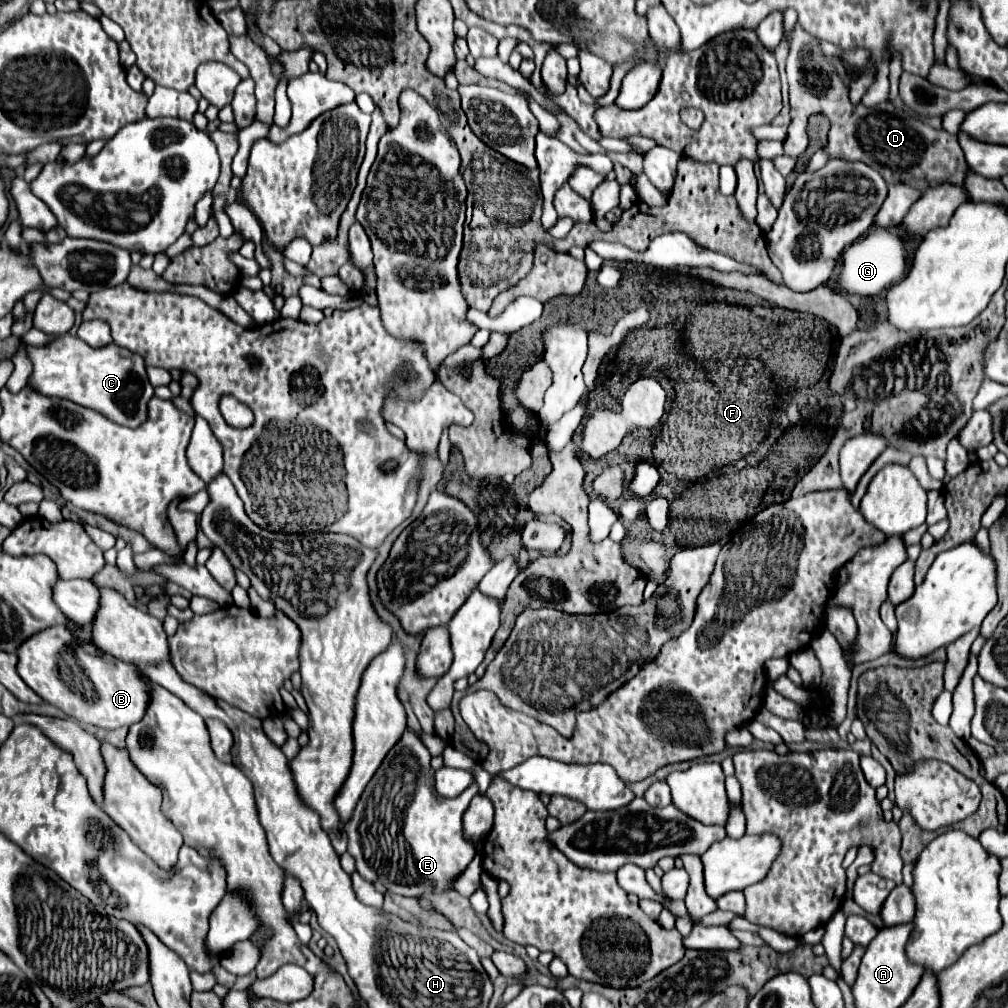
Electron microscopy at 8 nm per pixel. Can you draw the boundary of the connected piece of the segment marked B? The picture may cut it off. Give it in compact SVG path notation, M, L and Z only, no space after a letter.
M49 627L27 639L19 651L17 673L21 679L47 703L59 707L65 715L79 723L89 723L103 729L119 729L143 719L149 693L139 679L135 665L123 663L113 655L79 643L65 627Z

